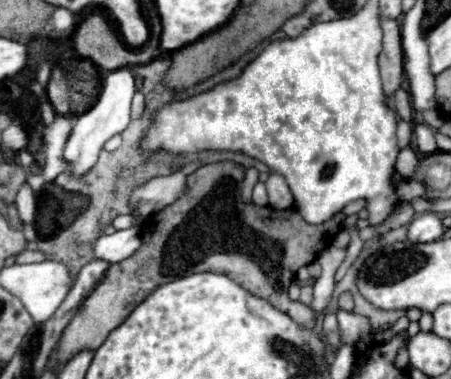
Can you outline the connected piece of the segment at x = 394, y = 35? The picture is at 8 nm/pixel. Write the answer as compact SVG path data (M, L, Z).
M380 16L380 26L384 32L384 38L382 38L382 52L378 56L378 64L380 64L384 92L386 96L390 96L400 88L400 82L402 82L402 72L404 72L402 40L400 40L400 26L396 20Z

